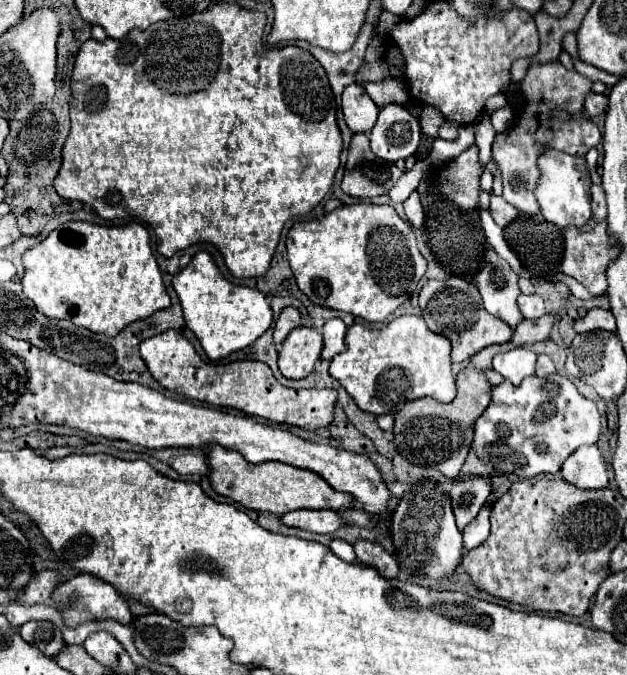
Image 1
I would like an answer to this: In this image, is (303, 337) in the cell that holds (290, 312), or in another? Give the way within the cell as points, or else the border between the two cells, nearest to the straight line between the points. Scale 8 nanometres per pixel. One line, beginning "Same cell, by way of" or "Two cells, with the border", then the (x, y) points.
Two cells, with the border (279, 350), (280, 347), (282, 347), (282, 343), (285, 341), (285, 338), (287, 338), (287, 336), (295, 328), (300, 328), (302, 326)

